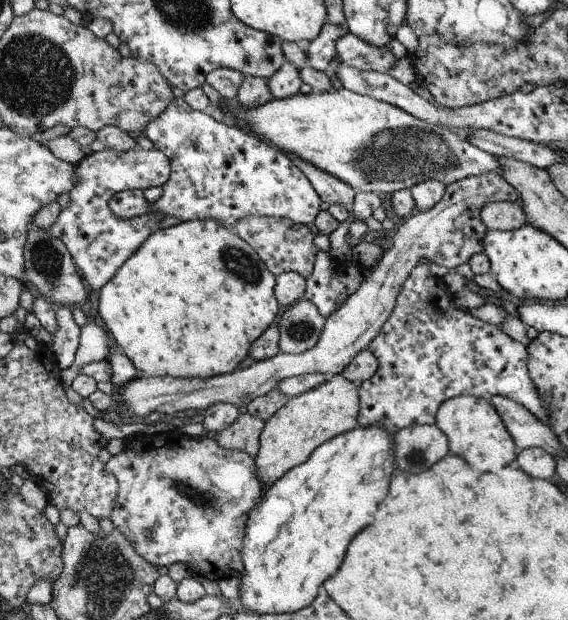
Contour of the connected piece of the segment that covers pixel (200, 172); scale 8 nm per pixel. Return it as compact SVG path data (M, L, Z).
M174 97L166 108L147 125L144 135L161 150L170 161L171 173L163 184L162 195L155 201L148 201L139 190L122 191L109 200L110 210L119 219L128 220L142 215L161 213L176 216L181 221L214 219L225 227L236 224L247 216L280 217L295 223L310 224L321 211L321 198L308 177L276 148L262 142L258 137L227 123L217 122L210 112L190 108L183 97Z

